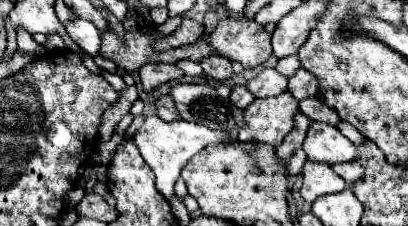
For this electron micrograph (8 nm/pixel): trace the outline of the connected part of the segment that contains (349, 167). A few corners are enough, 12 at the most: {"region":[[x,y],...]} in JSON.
{"region":[[356,161],[332,165],[346,183],[354,183],[364,175]]}

